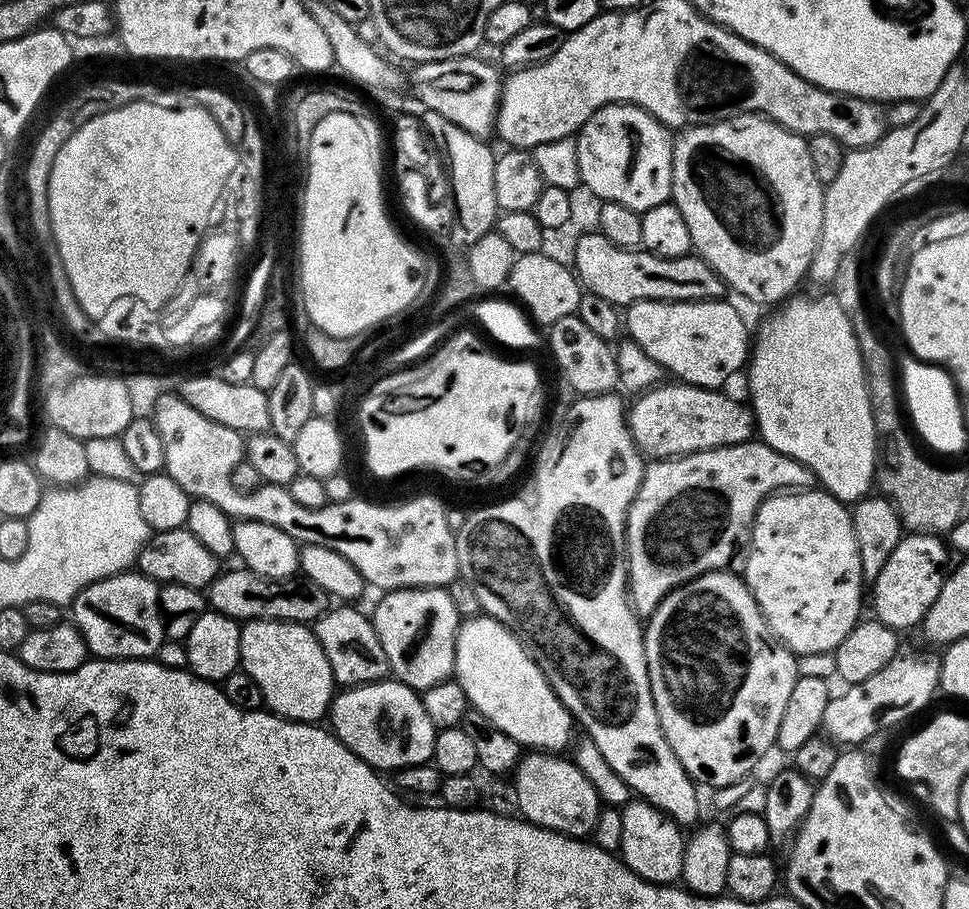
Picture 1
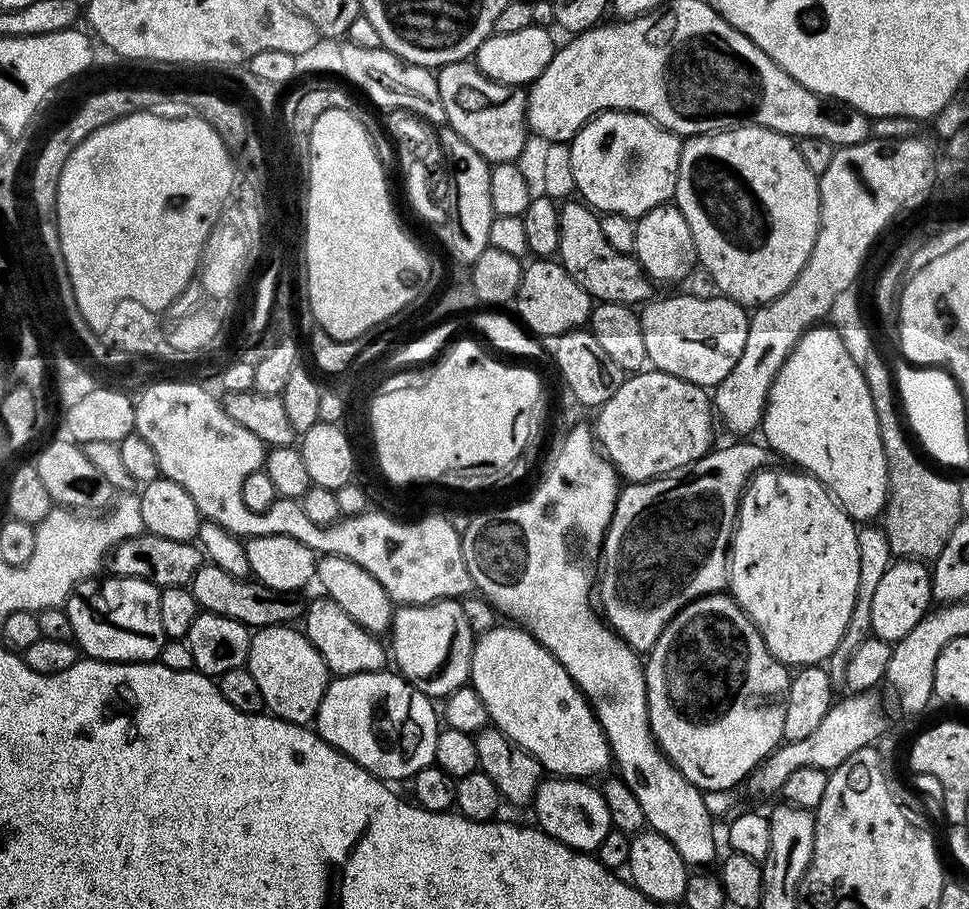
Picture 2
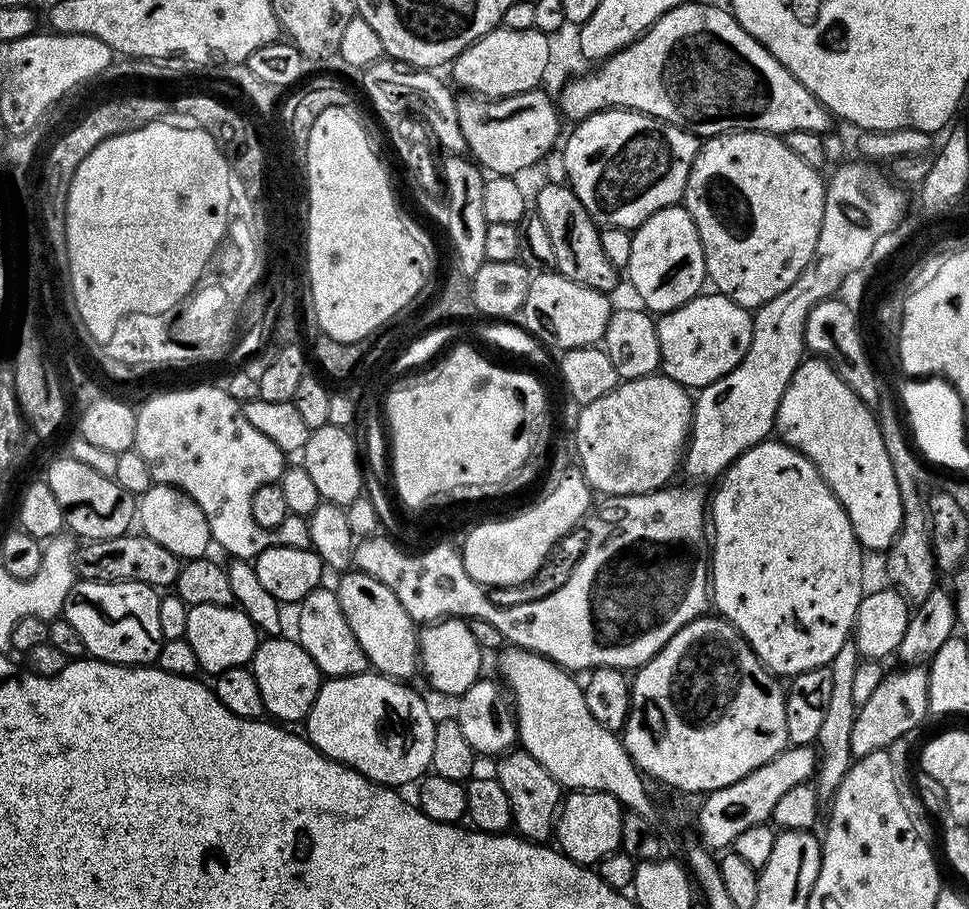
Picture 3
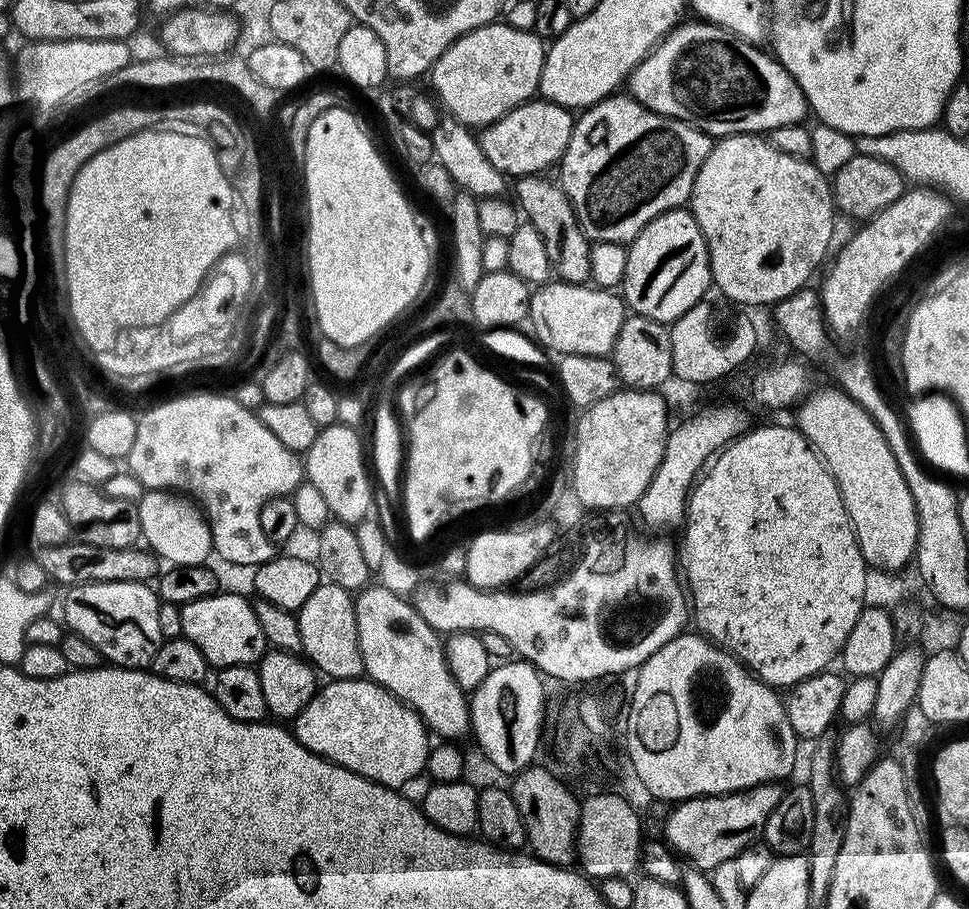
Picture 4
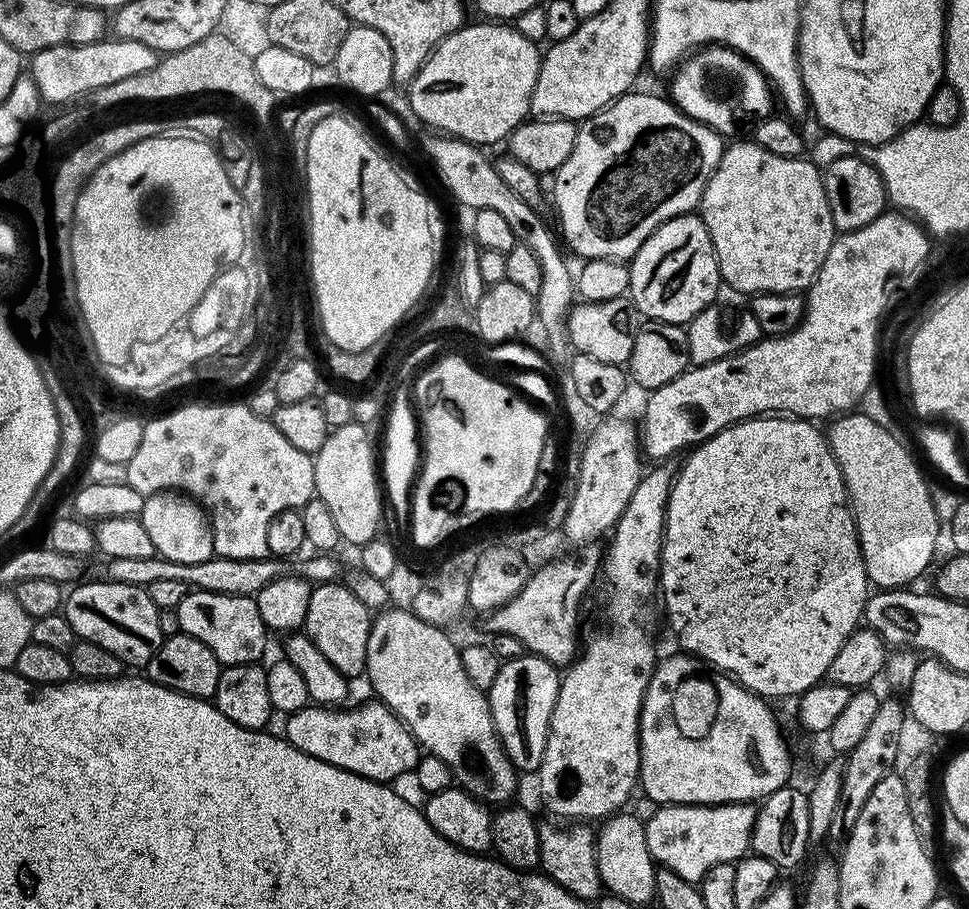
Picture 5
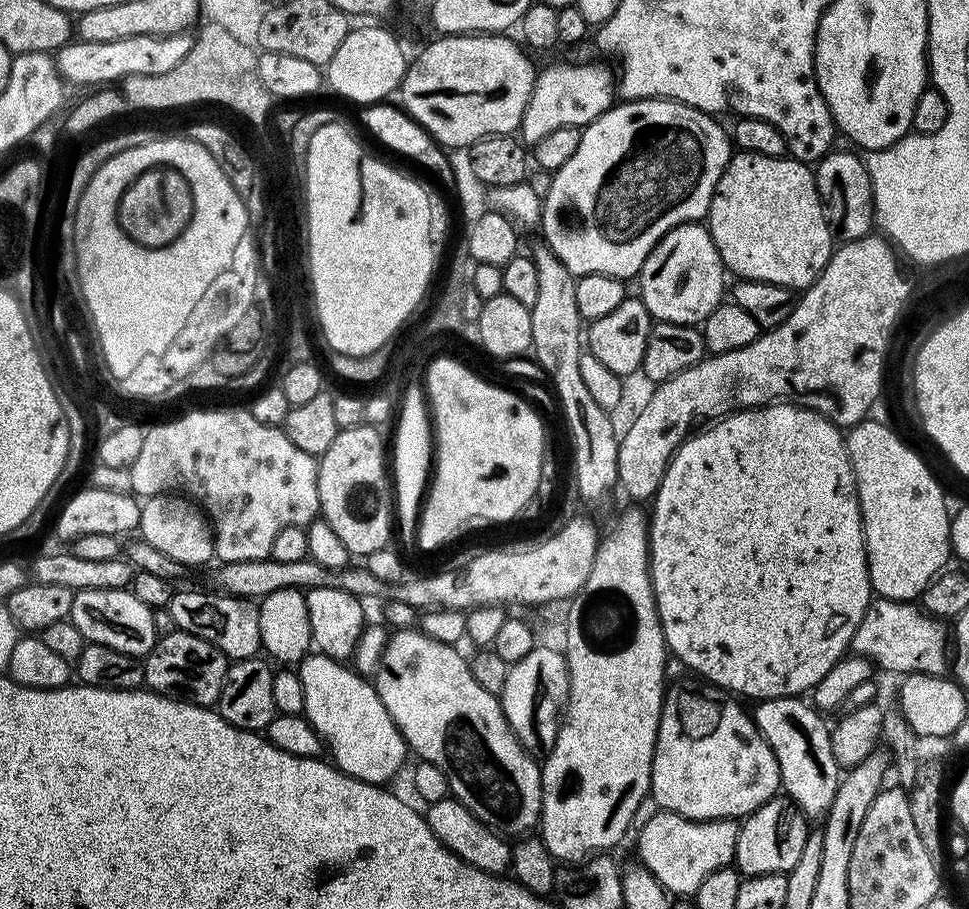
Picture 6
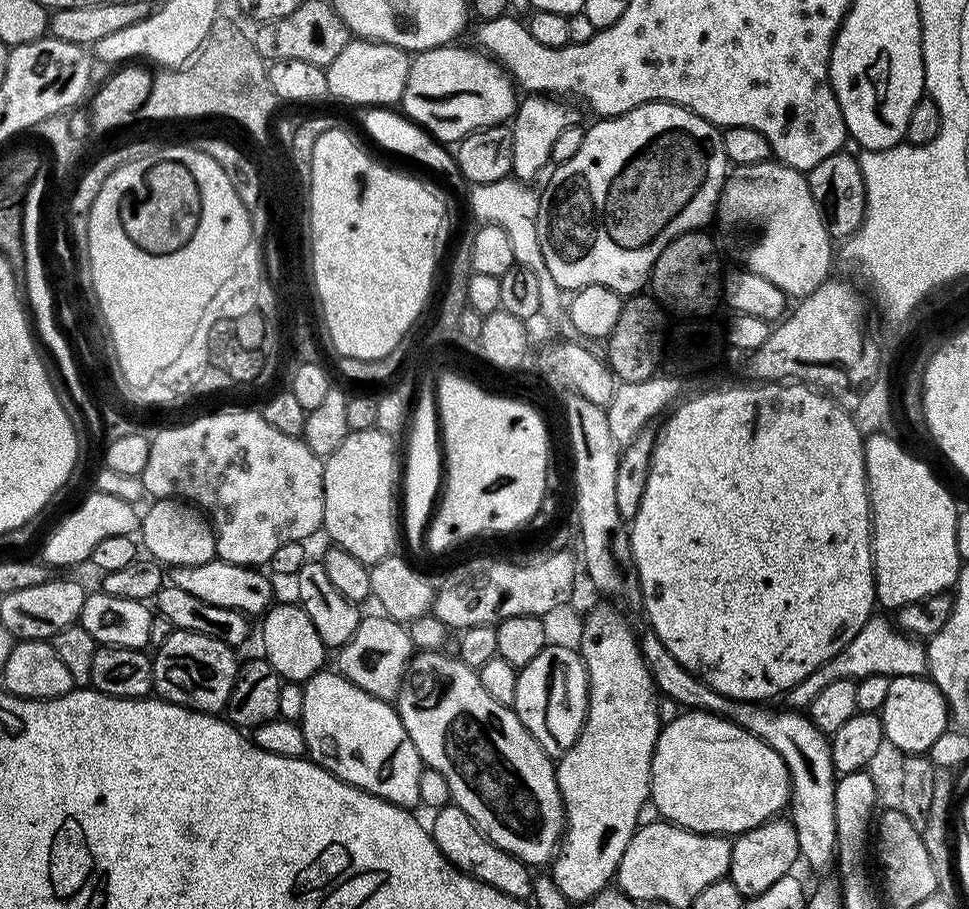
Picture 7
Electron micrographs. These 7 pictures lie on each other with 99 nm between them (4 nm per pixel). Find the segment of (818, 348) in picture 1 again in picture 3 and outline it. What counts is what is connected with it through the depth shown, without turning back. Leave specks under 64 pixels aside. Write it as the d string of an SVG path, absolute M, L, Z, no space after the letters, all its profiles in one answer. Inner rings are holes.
M801 360L794 378L790 378L790 386L786 386L786 394L782 394L774 432L785 444L797 448L816 467L818 474L822 474L822 478L846 510L861 549L869 553L883 553L895 542L904 521L904 511L898 482L894 478L894 466L890 462L886 442L880 433L879 419L874 415L873 409L865 405L858 394L839 377L828 360Z

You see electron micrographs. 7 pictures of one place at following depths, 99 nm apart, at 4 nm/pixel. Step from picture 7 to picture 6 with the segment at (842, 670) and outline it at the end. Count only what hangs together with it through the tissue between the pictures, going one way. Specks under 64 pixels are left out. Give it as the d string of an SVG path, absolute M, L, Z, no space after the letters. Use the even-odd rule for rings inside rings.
M883 598L873 599L872 603L869 604L866 614L862 618L862 622L858 622L858 630L854 630L854 638L852 639L850 648L857 657L869 660L873 666L877 669L883 670L885 672L899 672L901 674L911 674L917 672L918 674L930 674L931 676L942 676L945 675L946 669L944 667L949 667L950 664L950 632L948 632L943 623L937 620L935 616L929 616L923 608L917 606L912 602L905 602L902 600L886 600Z

